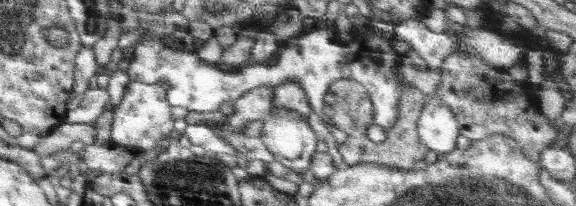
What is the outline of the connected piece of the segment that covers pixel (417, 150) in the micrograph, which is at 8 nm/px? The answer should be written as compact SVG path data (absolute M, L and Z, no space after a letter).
M409 85L410 90L402 97L399 111L397 111L397 120L391 128L386 129L386 138L383 142L375 143L367 138L346 138L343 144L337 144L337 150L341 154L344 167L359 164L379 164L389 168L399 168L402 170L412 170L413 165L419 160L424 160L428 152L427 146L421 142L418 130L417 120L421 116L424 108L423 94L413 86Z

